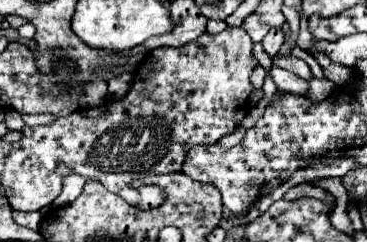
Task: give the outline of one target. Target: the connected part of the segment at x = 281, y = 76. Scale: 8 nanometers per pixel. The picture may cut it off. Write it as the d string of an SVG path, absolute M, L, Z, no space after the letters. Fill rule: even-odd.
M273 67L271 69L271 77L275 81L275 85L281 89L281 91L289 91L289 93L299 93L299 95L305 95L309 91L309 83L305 79L301 79L299 75L291 73L291 71L285 71L281 67Z

